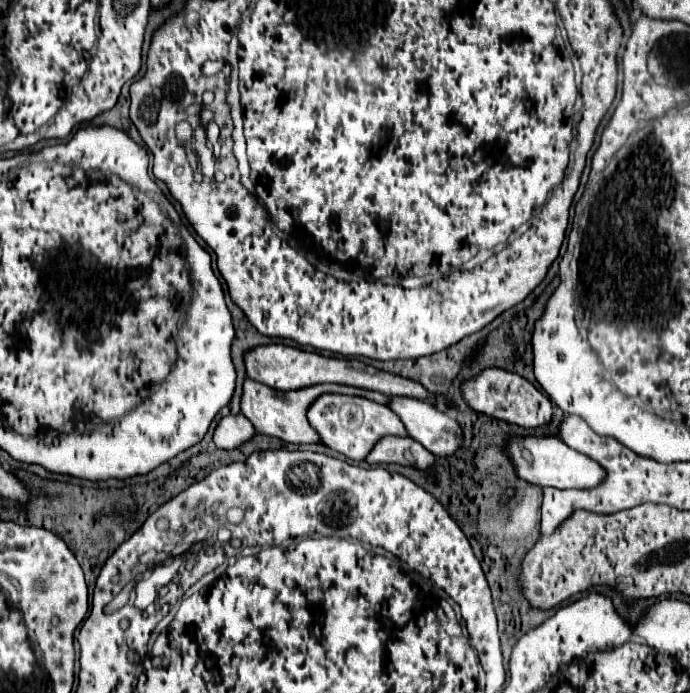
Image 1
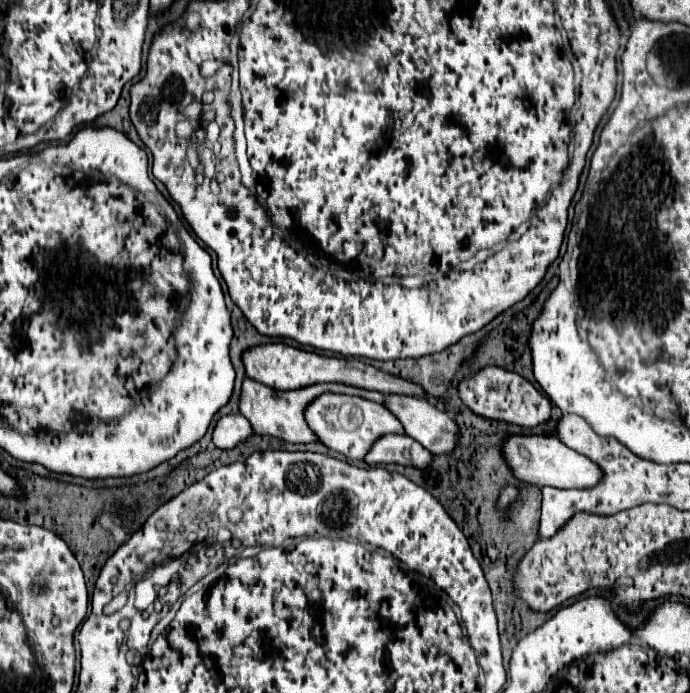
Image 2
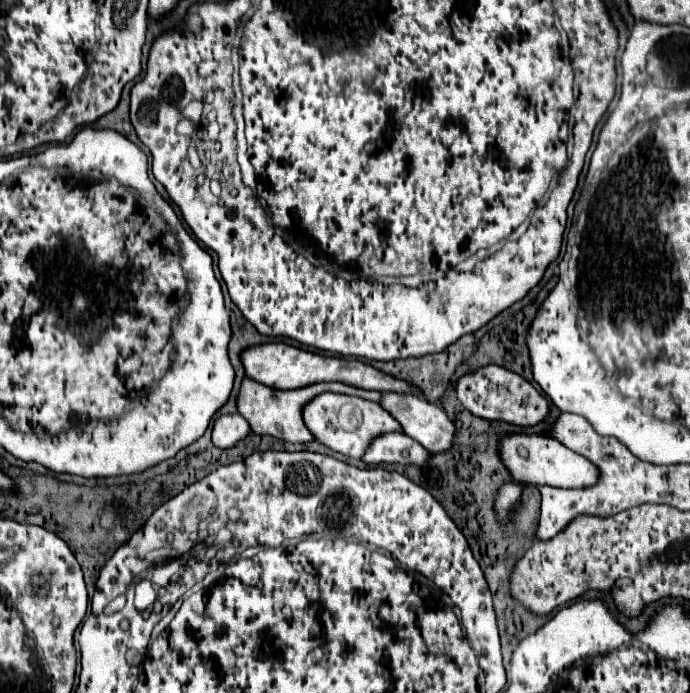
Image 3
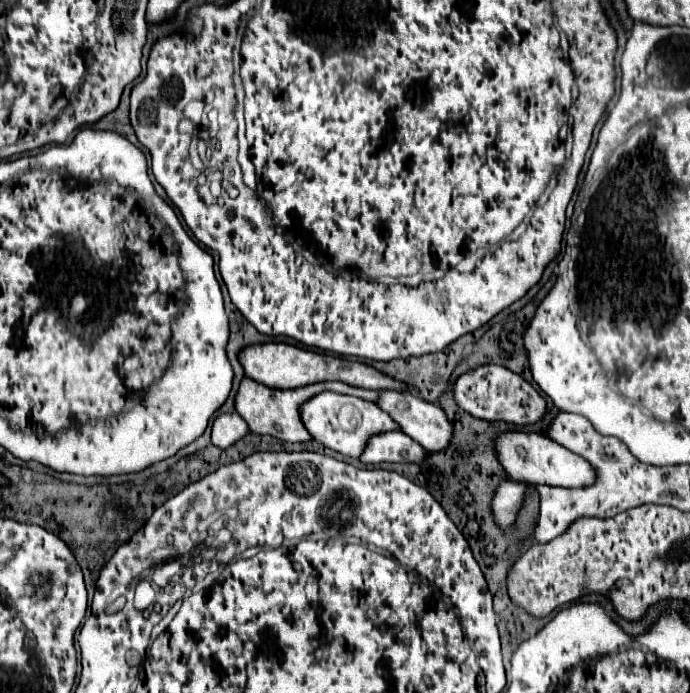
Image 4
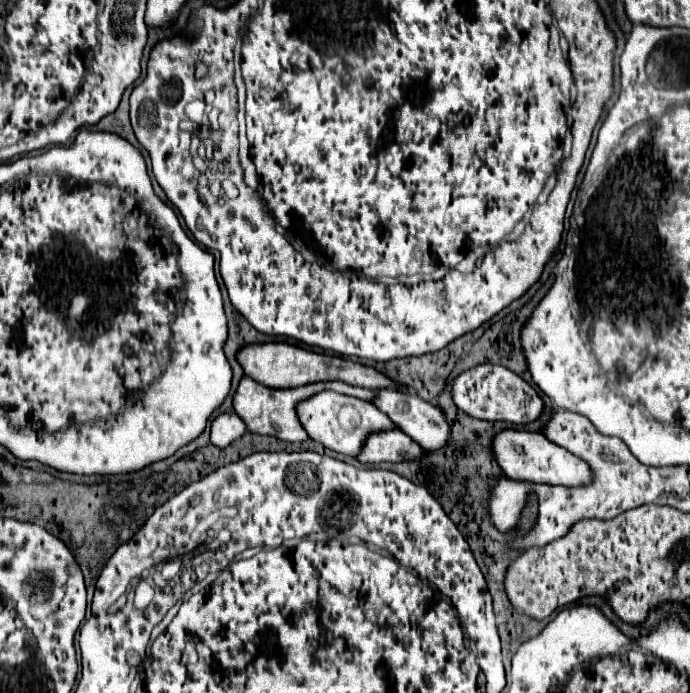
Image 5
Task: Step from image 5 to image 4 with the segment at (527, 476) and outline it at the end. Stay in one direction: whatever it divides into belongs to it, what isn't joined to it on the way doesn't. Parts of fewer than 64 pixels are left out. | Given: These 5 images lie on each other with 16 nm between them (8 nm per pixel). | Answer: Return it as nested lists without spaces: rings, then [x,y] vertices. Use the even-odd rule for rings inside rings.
[[[526,432],[500,434],[496,440],[496,454],[504,470],[516,482],[526,482],[536,486],[548,484],[548,486],[562,486],[562,488],[584,488],[596,482],[596,470],[588,460],[584,460],[582,456],[570,452],[562,444],[542,434],[526,434]]]

